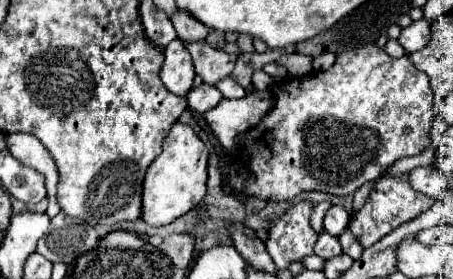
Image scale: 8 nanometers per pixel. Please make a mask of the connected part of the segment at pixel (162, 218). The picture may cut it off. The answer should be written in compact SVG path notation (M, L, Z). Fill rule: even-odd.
M175 122L165 136L163 150L155 158L155 162L149 164L149 170L143 180L143 194L141 194L141 220L145 220L149 226L167 226L179 216L193 210L205 196L207 184L207 148L197 138L191 126L185 126L181 122Z

